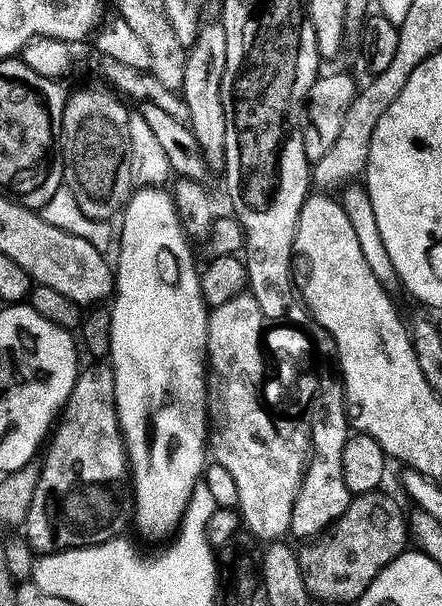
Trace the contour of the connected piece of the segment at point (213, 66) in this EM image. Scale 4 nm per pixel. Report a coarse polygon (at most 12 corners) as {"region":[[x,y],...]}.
{"region":[[202,25],[183,96],[212,173],[227,166],[223,75],[227,39]]}

